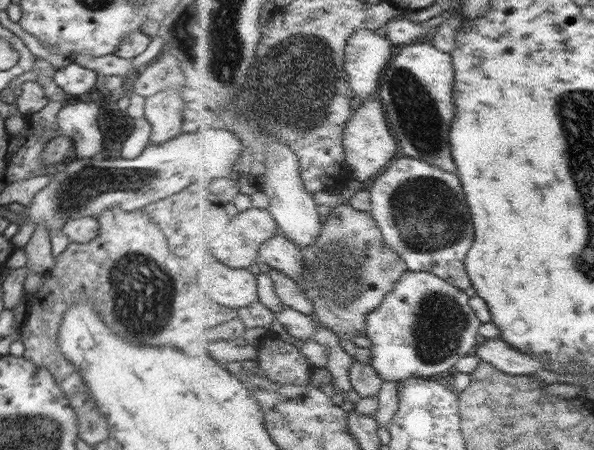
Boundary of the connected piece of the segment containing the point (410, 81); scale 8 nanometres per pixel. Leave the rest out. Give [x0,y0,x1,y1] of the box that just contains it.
[378,40,459,174]

